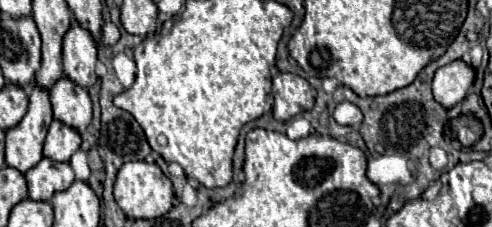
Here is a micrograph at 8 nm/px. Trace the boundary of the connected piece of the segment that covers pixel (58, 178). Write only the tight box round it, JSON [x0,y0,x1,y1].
[26,160,74,202]

